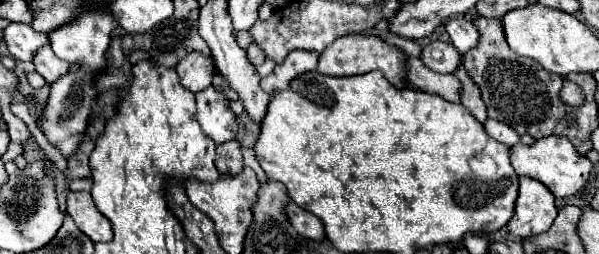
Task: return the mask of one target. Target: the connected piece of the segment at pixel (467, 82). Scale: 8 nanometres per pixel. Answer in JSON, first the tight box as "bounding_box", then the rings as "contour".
{"bounding_box":[455,67,487,123],"contour":[[[459,67],[459,71],[457,71],[455,75],[457,75],[457,77],[461,79],[461,83],[465,85],[465,87],[463,87],[463,91],[465,91],[465,95],[463,95],[463,105],[465,105],[465,109],[467,109],[469,113],[473,113],[473,117],[475,117],[479,123],[483,123],[483,121],[487,119],[487,111],[485,111],[485,105],[481,103],[481,97],[479,97],[477,87],[475,87],[473,81],[469,79],[465,67]]]}

